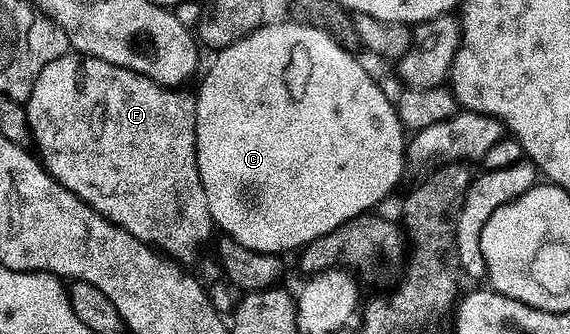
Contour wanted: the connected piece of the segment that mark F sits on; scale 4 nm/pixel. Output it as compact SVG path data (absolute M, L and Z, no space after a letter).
M68 54L52 62L52 66L48 66L44 74L40 74L24 107L30 123L32 144L38 147L37 155L46 171L61 188L83 200L93 212L99 212L109 224L114 224L128 234L132 234L132 238L136 238L141 244L147 244L149 248L165 254L171 261L187 266L186 264L192 263L197 258L198 251L209 242L210 235L216 232L216 225L208 206L208 194L204 190L204 182L198 165L198 110L193 99L181 100L178 96L181 95L177 91L161 88L159 84L153 84L148 78L127 68L112 66L103 60L83 58L78 54Z

